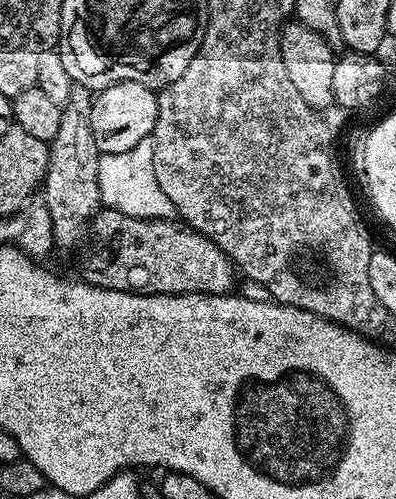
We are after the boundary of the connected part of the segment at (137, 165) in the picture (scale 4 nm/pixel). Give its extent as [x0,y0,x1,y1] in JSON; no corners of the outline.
[98,138,174,219]

